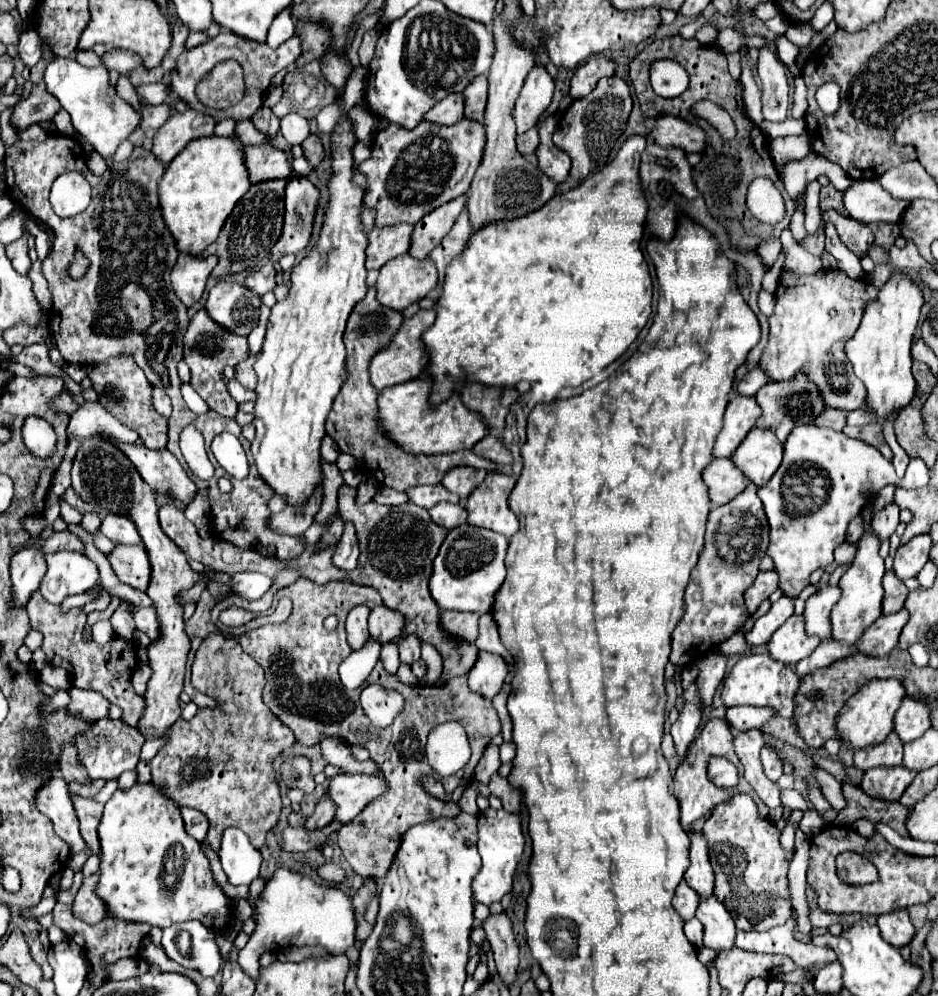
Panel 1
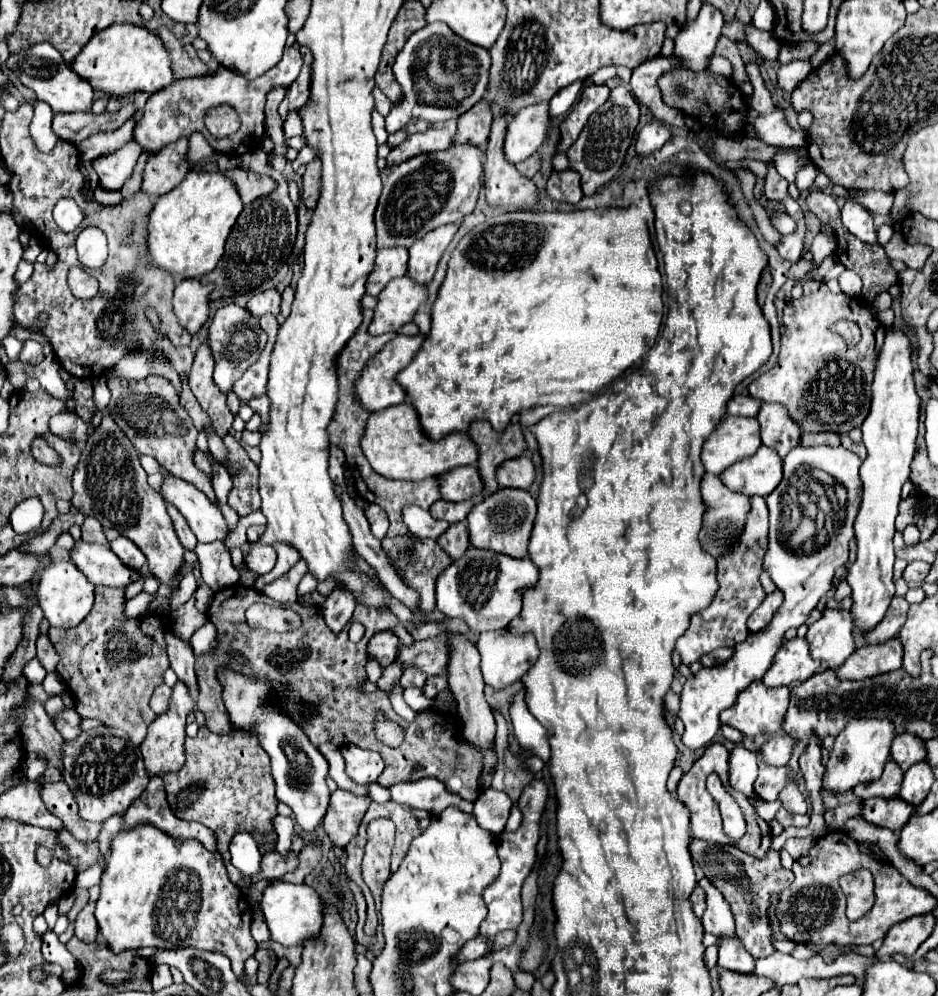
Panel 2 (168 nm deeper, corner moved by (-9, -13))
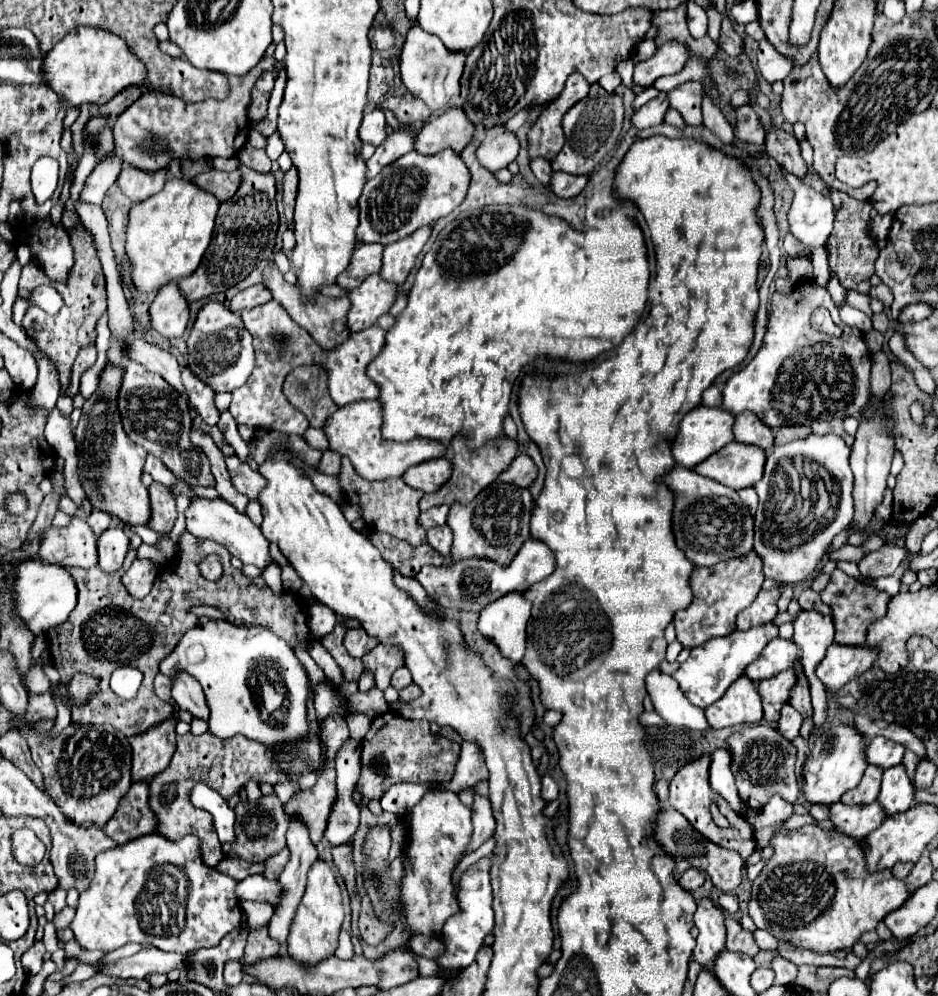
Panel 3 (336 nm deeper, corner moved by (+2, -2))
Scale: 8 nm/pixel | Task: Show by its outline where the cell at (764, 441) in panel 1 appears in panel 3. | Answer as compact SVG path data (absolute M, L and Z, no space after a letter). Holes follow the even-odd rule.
M733 441L709 459L705 459L705 463L699 463L695 471L737 491L753 487L757 479L761 479L763 467L765 451L761 447Z

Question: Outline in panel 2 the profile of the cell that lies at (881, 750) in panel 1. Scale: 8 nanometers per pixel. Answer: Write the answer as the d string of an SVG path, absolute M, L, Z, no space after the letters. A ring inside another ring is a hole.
M886 762L886 768L884 768L884 774L874 780L874 782L868 782L868 784L860 784L854 788L854 794L860 798L860 800L868 800L868 798L894 798L902 786L902 776L904 772L900 770L900 766L896 766L896 762Z

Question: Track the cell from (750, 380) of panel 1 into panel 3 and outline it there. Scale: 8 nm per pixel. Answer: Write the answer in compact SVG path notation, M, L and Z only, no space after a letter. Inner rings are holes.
M711 385L711 387L703 393L703 401L701 401L701 403L707 405L707 407L721 407L721 403L723 403L721 391L719 391L715 385Z

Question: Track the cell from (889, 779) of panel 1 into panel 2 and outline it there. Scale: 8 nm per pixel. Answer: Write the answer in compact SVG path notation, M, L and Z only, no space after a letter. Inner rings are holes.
M870 798L862 802L862 818L874 826L888 828L892 832L900 832L908 818L912 816L912 806L902 802L900 798L884 800L884 798Z

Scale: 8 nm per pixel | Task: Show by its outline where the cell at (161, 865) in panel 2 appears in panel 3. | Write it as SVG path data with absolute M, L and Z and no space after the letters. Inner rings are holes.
M159 833L141 835L115 849L107 849L95 859L95 877L79 897L77 915L71 923L75 939L83 949L113 951L125 943L153 945L161 951L187 953L217 945L231 929L241 925L241 903L235 895L237 881L201 861L201 843L193 835L171 841Z

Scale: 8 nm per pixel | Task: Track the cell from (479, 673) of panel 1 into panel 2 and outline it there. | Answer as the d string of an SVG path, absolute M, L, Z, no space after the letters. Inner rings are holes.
M508 628L504 630L494 630L494 632L484 632L478 636L478 642L476 642L476 648L482 656L482 662L480 662L480 668L482 668L482 674L484 674L484 680L488 686L500 690L500 688L506 688L510 686L512 682L520 680L522 674L534 666L536 658L540 656L538 652L538 644L536 644L536 638L532 634L512 634Z

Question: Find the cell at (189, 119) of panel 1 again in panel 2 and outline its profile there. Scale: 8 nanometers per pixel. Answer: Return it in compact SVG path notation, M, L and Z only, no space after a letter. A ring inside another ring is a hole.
M180 138L162 148L158 154L152 154L142 172L140 190L152 198L160 198L172 188L176 188L176 184L188 172L186 152L188 152L188 140Z

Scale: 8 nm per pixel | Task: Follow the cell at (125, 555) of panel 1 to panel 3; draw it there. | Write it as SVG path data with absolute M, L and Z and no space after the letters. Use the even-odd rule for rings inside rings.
M73 517L67 527L51 527L45 531L39 555L63 567L97 567L97 535L87 521Z

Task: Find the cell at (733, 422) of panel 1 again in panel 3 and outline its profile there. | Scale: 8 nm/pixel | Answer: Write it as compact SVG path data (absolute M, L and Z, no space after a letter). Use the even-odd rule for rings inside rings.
M697 407L693 411L689 411L685 415L685 419L681 421L681 429L677 433L677 439L673 443L673 457L677 461L677 465L683 467L695 467L697 463L705 461L707 457L711 457L713 453L717 453L719 449L723 449L727 443L731 443L733 437L733 423L735 423L735 415L731 415L727 409L723 407Z

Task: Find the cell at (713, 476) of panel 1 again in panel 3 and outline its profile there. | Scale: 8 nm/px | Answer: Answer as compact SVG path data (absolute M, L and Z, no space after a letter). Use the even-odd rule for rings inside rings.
M679 465L665 477L665 483L675 491L675 541L695 565L711 567L723 559L739 557L753 549L753 517L735 489Z

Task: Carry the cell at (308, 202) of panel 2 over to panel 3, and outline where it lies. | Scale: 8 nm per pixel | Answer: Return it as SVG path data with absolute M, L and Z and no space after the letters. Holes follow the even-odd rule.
M291 167L283 177L283 205L285 205L285 217L289 223L293 219L293 207L295 207L295 197L297 197L297 181L299 181L299 171L297 171L297 167Z

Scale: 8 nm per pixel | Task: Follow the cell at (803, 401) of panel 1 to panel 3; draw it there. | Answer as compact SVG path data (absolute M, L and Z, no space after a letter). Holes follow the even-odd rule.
M743 411L741 415L737 415L733 431L735 431L735 441L759 445L761 449L771 449L775 441L773 429L765 425L753 411Z

